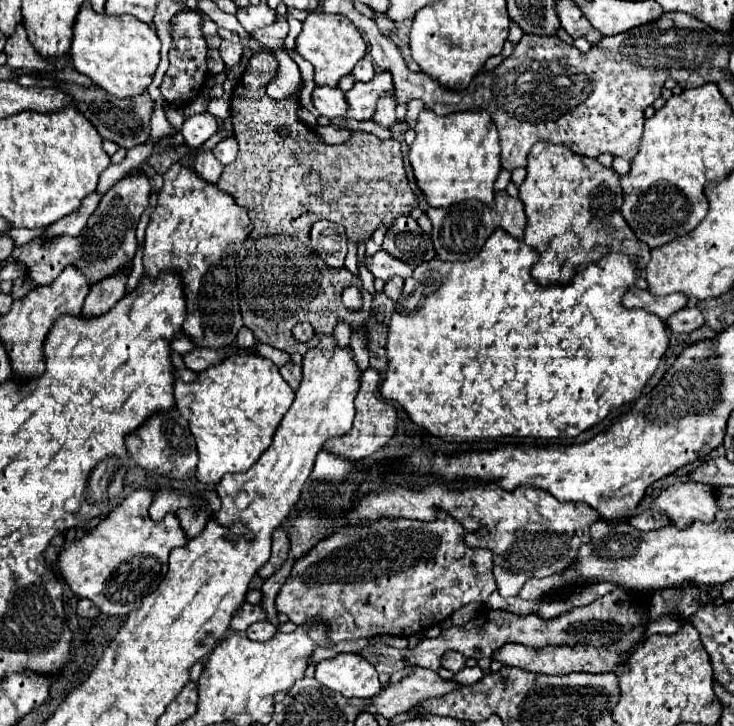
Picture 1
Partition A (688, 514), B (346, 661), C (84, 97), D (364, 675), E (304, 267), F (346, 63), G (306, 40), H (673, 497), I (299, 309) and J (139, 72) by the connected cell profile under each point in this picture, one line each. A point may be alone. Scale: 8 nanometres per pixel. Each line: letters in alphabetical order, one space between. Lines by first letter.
A H
B D
C
E I
F G
J

